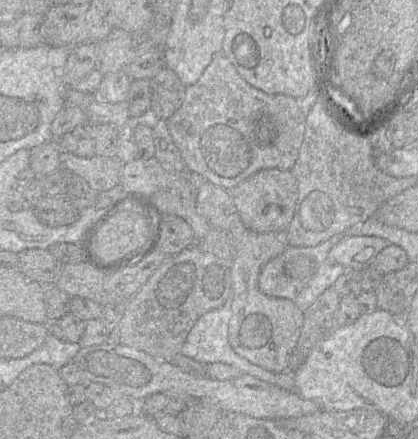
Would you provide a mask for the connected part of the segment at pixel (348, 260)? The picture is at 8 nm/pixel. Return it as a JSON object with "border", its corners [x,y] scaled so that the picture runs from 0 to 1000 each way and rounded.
{"border":[[[823,538],[785,576],[789,599],[816,601],[830,615],[866,617],[931,554],[904,538]]]}

